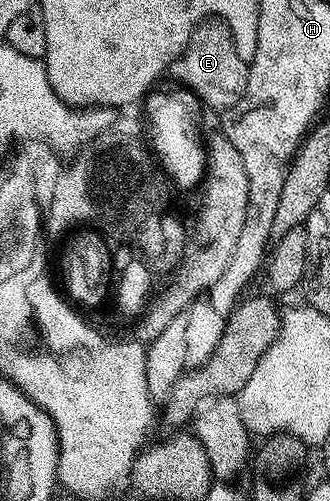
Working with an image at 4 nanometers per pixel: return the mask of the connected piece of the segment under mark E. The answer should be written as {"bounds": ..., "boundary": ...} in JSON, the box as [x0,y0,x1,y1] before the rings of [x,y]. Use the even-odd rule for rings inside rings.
{"bounds":[169,19,249,110],"boundary":[[[215,19],[203,20],[191,31],[185,50],[170,66],[169,76],[180,80],[178,83],[184,89],[194,92],[208,109],[226,110],[241,102],[247,85],[249,64],[241,58],[241,54],[237,54],[232,25]]]}

